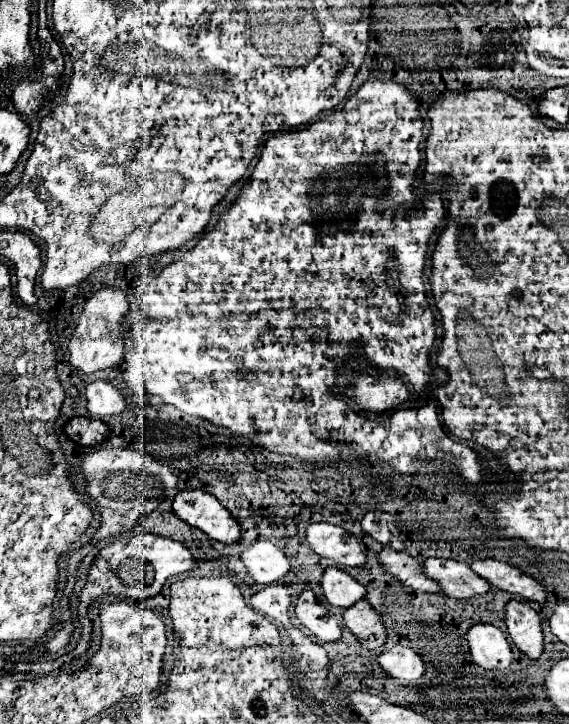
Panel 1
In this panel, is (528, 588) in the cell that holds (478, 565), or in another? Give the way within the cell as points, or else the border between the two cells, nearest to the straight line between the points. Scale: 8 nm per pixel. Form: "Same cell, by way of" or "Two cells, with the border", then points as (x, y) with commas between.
Same cell, by way of (502, 582), (514, 579)

